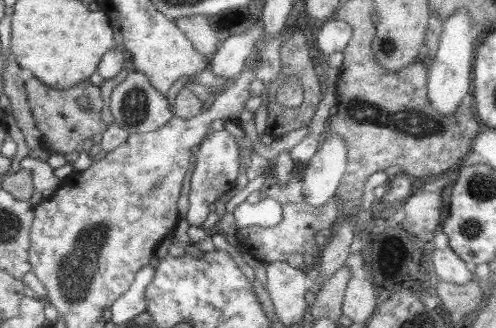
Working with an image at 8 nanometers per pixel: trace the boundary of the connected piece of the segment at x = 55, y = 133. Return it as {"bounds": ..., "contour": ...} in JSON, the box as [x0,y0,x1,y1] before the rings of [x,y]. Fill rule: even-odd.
{"bounds":[25,77,107,154],"contour":[[[32,77],[25,82],[25,87],[34,122],[42,135],[42,145],[46,150],[68,154],[80,150],[84,139],[97,140],[106,131],[107,125],[101,119],[104,103],[101,89],[92,85],[89,80],[66,90],[56,90]],[[82,96],[87,97],[90,102],[90,107],[86,110],[80,109],[77,103],[77,99]]]}

